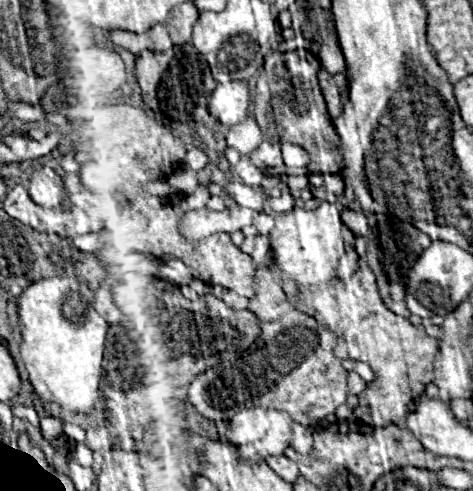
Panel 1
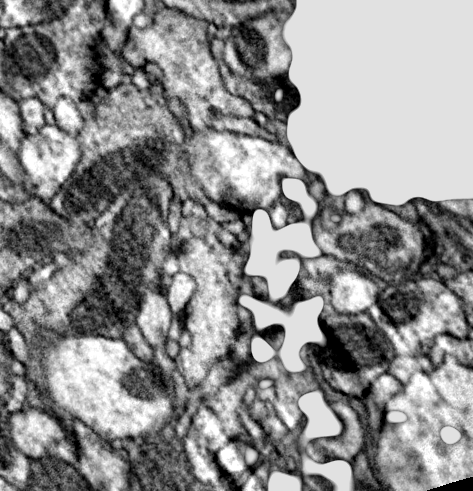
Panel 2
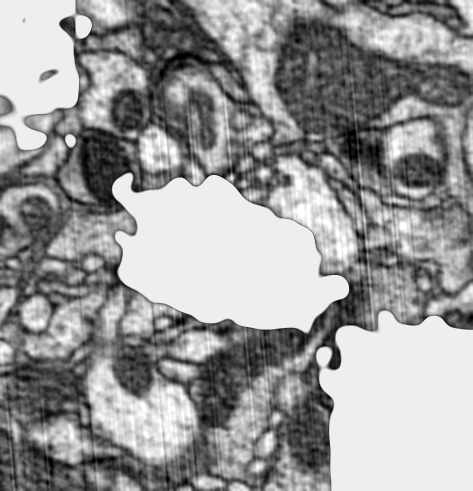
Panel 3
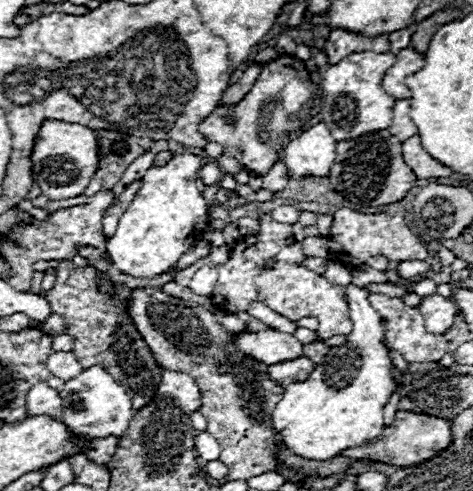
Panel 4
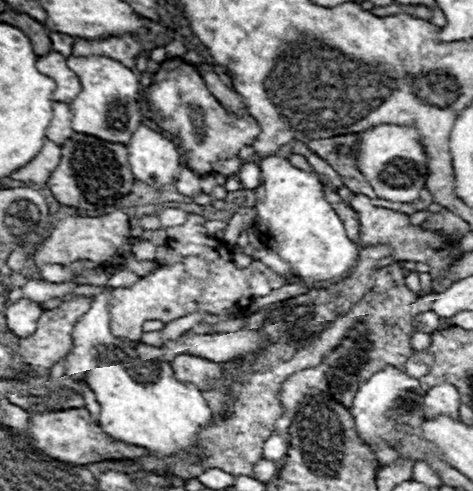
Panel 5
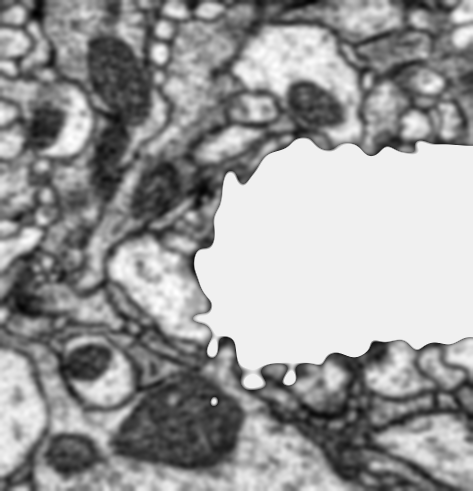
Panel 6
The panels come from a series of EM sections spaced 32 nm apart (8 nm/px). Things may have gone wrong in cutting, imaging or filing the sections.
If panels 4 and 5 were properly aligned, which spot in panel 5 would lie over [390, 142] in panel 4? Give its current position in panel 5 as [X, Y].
[71, 144]

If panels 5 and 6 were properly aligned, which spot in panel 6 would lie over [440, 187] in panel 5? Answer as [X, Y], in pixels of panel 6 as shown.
[44, 359]

